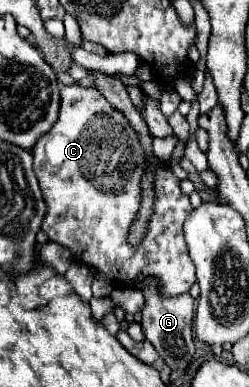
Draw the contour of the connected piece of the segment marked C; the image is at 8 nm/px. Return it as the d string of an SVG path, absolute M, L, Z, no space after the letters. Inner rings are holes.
M69 84L61 88L61 108L59 120L53 124L49 132L45 132L37 144L33 146L33 170L37 174L47 212L43 218L43 230L49 240L63 244L69 248L77 260L97 268L99 272L113 278L117 284L139 288L145 276L157 276L161 282L163 296L179 296L189 292L189 288L197 282L195 266L189 258L185 236L183 236L183 222L185 216L193 210L189 196L181 192L179 180L173 176L171 168L163 162L157 164L161 168L161 176L157 176L157 204L153 210L153 220L149 220L149 232L141 246L133 248L127 242L129 224L137 216L137 208L141 204L141 172L145 172L145 154L137 144L137 134L129 128L129 122L117 108L113 108L97 90L87 90L77 84Z

